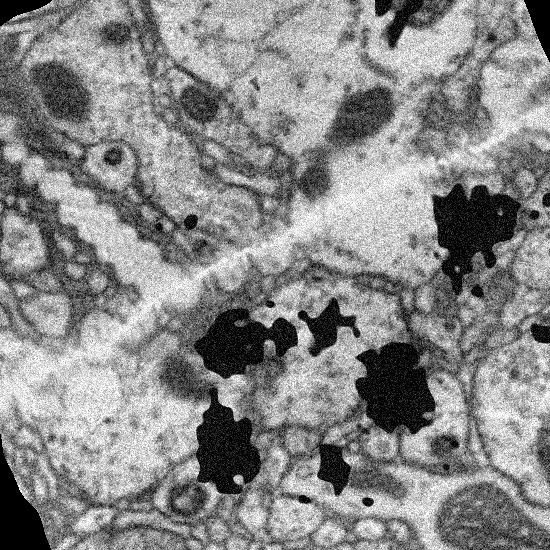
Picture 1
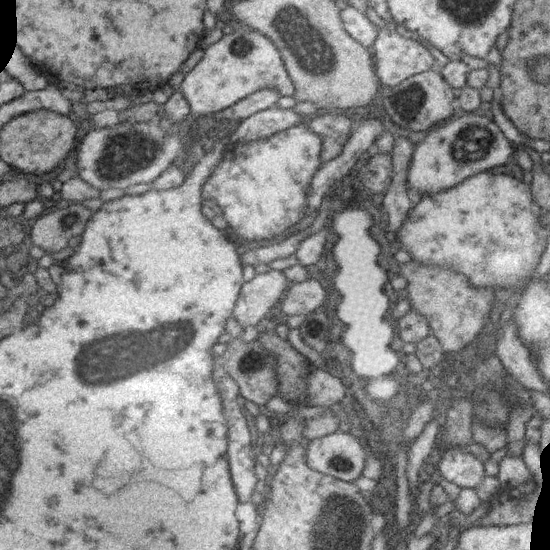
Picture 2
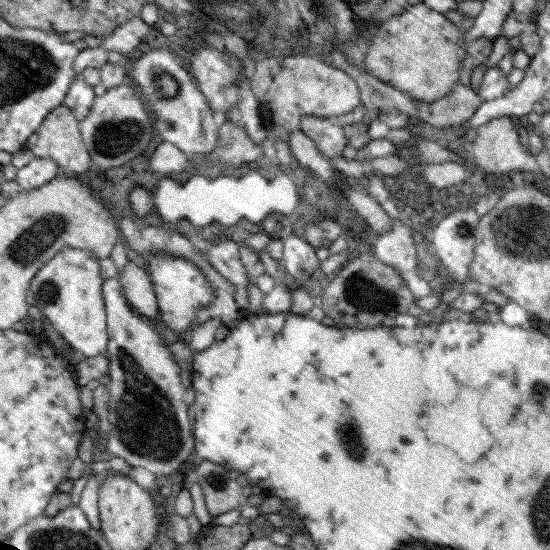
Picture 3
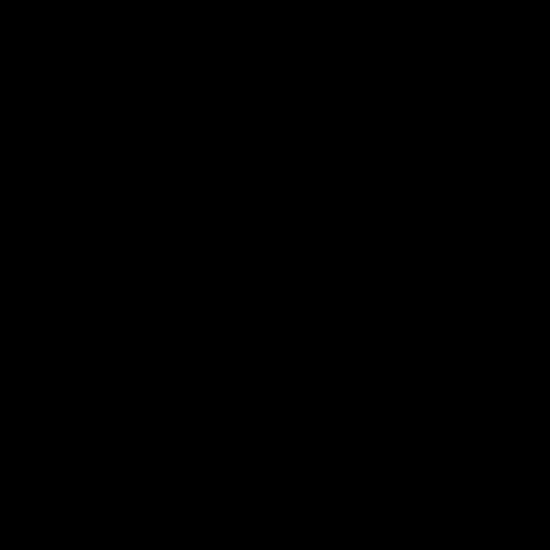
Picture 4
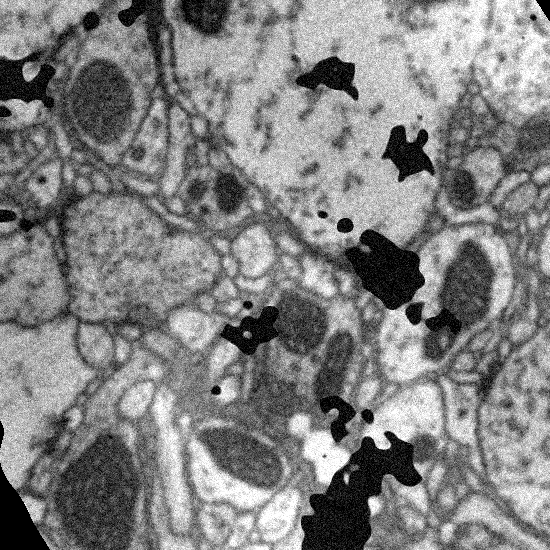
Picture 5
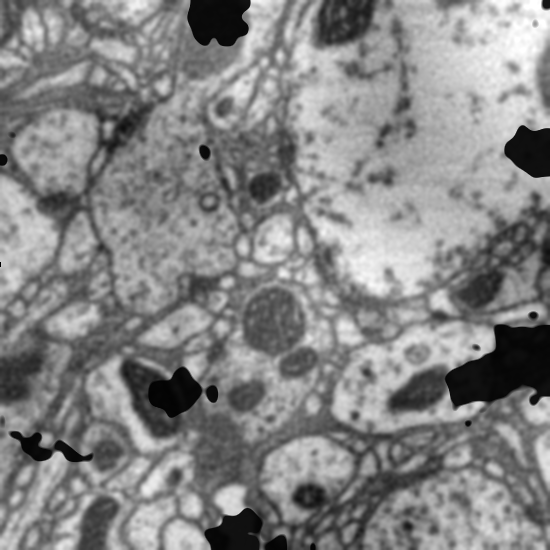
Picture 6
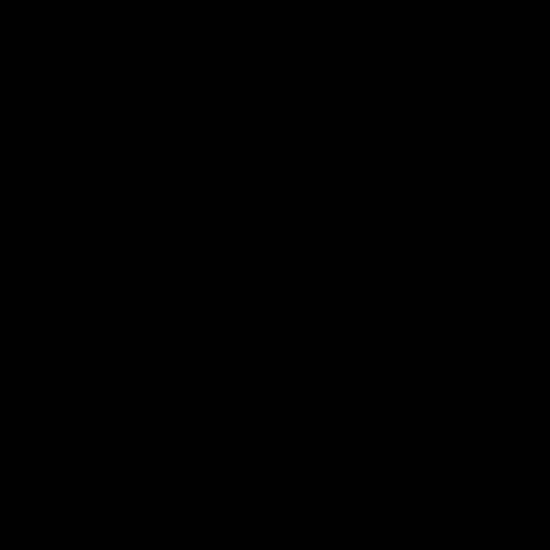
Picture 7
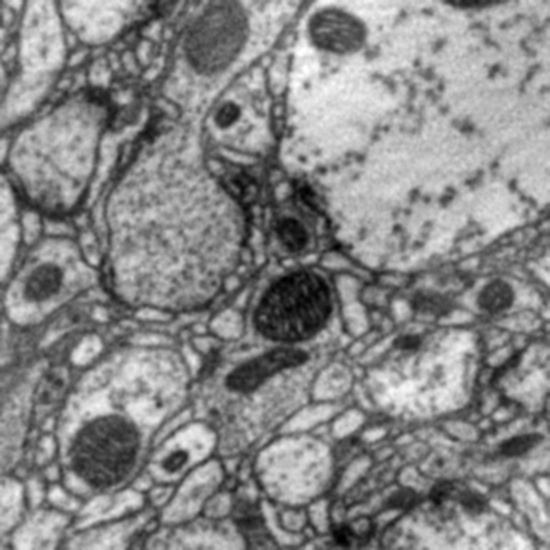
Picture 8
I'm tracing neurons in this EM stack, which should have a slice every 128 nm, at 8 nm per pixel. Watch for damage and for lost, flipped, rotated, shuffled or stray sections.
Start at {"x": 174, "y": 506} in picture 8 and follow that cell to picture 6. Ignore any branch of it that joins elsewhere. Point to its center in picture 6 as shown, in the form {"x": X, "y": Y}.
{"x": 187, "y": 545}

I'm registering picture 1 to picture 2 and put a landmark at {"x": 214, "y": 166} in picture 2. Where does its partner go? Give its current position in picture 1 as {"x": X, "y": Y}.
{"x": 392, "y": 331}

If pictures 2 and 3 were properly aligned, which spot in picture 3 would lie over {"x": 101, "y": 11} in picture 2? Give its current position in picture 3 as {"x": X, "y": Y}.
{"x": 6, "y": 440}

